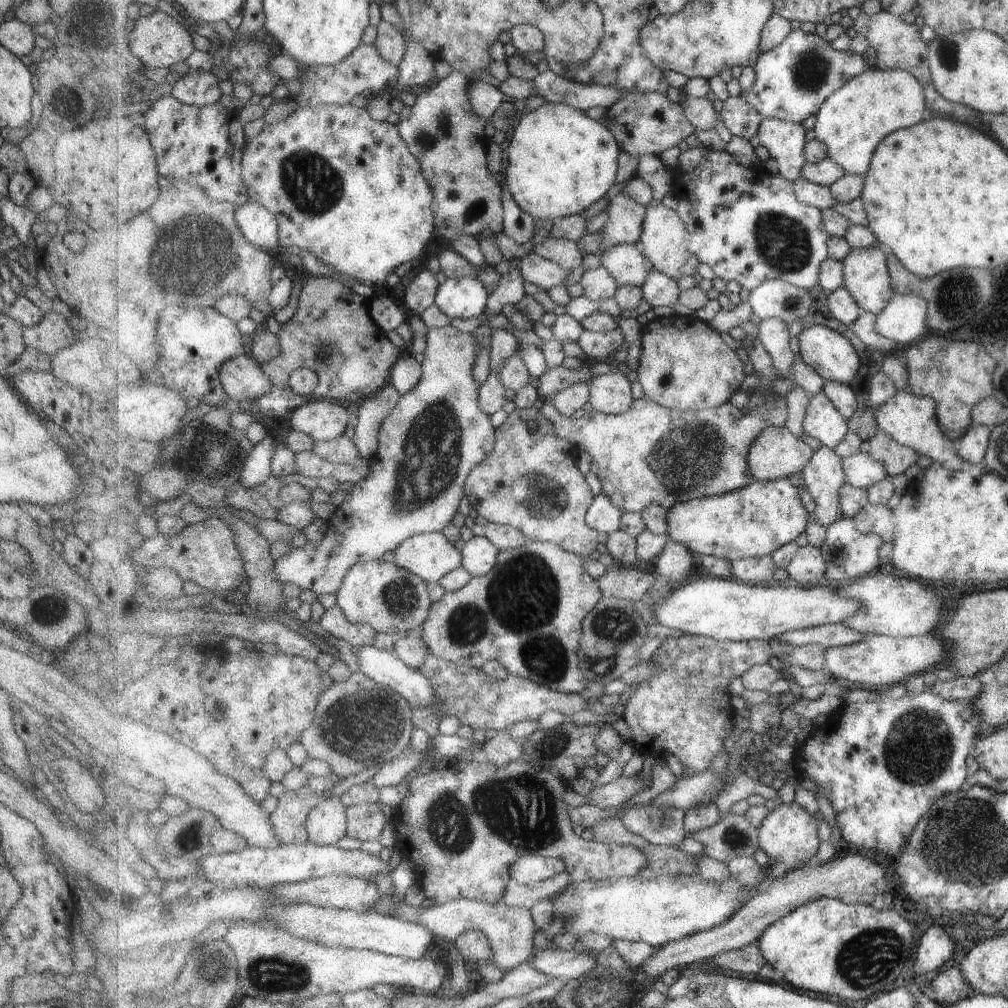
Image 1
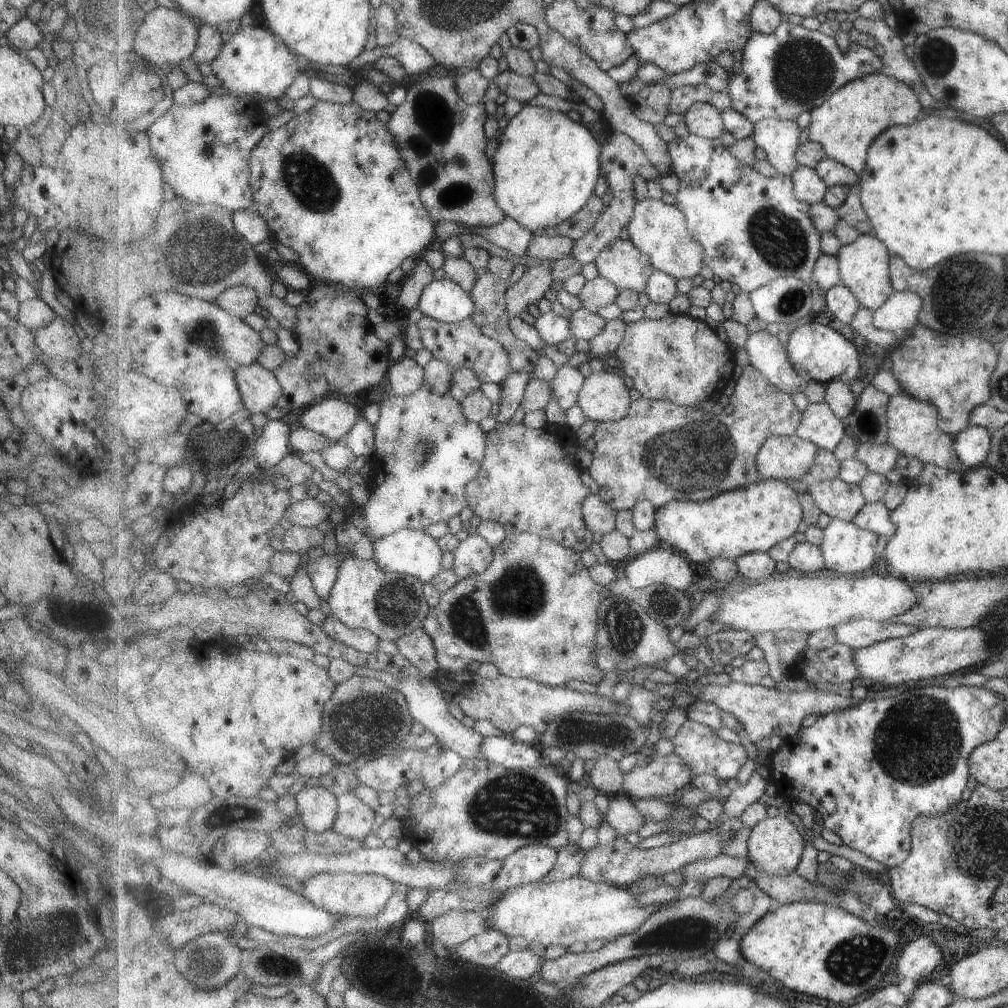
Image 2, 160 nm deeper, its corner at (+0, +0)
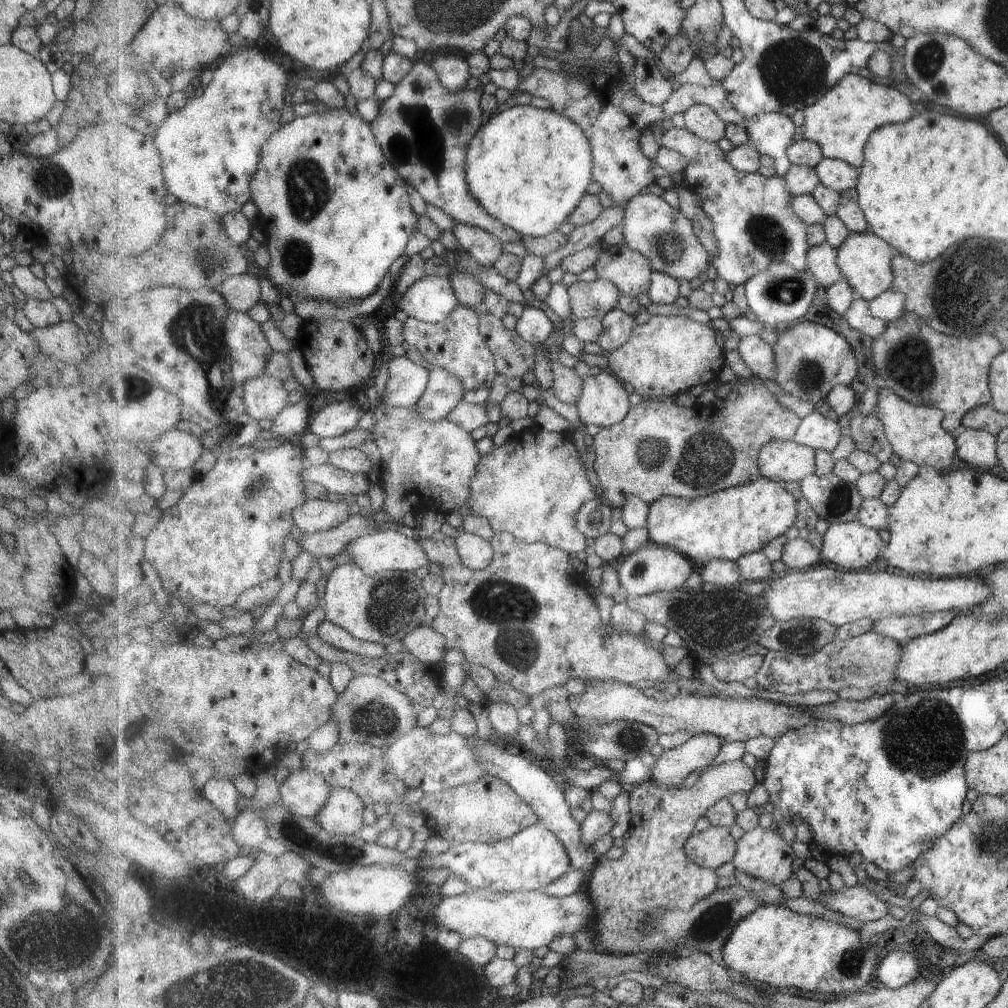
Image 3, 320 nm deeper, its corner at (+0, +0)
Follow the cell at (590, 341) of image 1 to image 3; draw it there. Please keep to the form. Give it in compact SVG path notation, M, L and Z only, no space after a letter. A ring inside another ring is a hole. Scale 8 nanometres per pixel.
M618 308L608 312L603 317L602 323L604 332L600 336L599 344L609 352L622 347L630 339L636 327L635 317Z

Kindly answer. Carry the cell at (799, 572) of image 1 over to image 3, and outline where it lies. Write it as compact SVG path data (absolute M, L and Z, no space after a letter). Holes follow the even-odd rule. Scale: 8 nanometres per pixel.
M805 536L788 540L781 561L788 569L805 570L823 562L822 554Z

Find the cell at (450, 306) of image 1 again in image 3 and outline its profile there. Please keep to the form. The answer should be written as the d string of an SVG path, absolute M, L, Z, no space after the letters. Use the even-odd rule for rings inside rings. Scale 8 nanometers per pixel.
M427 275L402 296L399 310L426 323L440 323L459 305L450 277Z

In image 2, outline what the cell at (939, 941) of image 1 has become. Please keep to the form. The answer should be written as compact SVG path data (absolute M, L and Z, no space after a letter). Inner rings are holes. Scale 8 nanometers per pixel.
M923 935L903 948L896 974L899 979L912 978L918 985L935 977L935 968L942 962L941 947Z

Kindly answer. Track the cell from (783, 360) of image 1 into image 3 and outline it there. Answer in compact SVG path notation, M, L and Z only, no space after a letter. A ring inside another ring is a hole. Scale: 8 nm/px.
M761 336L740 337L737 350L753 374L774 380L776 375L775 349L769 346Z

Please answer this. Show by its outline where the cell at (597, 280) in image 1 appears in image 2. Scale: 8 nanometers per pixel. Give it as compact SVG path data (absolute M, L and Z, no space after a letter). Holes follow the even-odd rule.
M598 275L594 279L586 281L577 296L581 302L581 307L596 313L601 308L615 303L619 293L618 286L607 280L607 277Z

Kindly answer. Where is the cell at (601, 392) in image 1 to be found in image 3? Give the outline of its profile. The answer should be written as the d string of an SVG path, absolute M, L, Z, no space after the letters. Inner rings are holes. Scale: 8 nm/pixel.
M608 369L584 379L583 394L577 405L584 425L612 427L629 414L631 407L623 382Z

